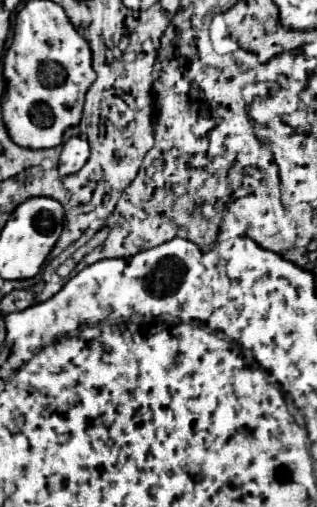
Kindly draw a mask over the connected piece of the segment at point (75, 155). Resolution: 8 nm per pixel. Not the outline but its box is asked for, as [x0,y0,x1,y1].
[58,137,90,175]

